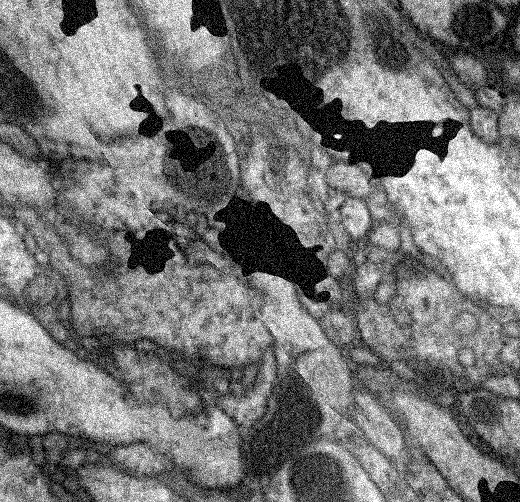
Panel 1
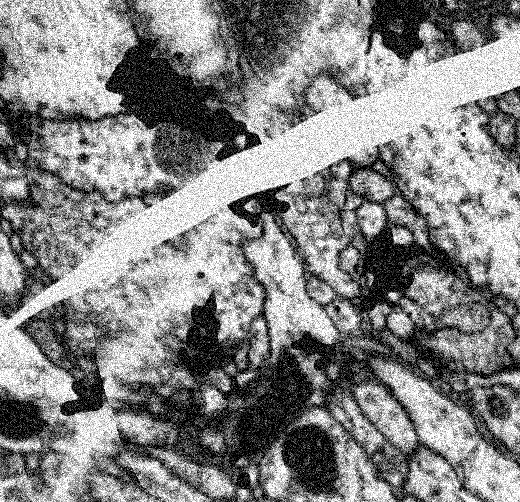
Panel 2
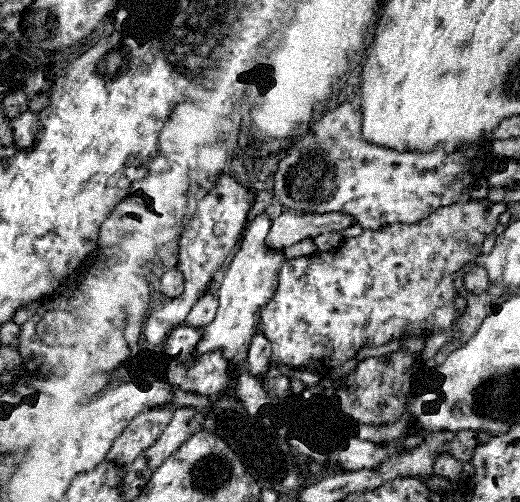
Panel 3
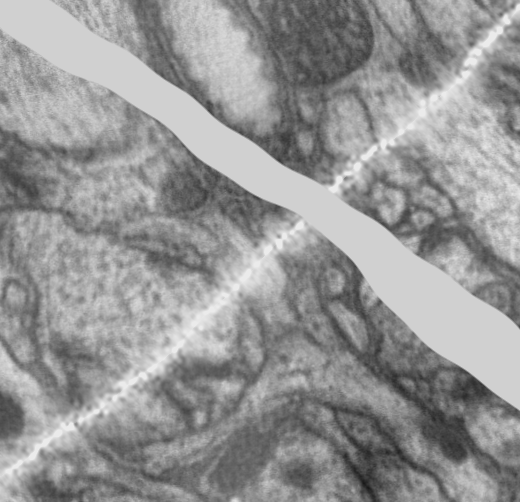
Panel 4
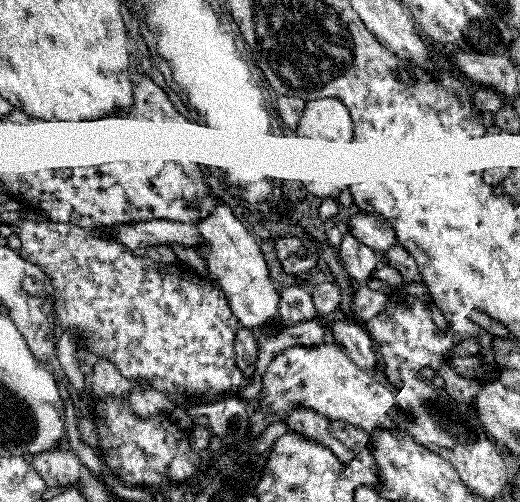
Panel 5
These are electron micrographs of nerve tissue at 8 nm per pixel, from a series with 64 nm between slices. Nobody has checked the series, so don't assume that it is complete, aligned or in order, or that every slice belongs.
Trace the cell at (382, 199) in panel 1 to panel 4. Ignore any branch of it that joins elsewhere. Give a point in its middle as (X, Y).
(428, 196)

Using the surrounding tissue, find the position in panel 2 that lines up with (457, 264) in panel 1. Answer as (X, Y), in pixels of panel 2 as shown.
(469, 258)

